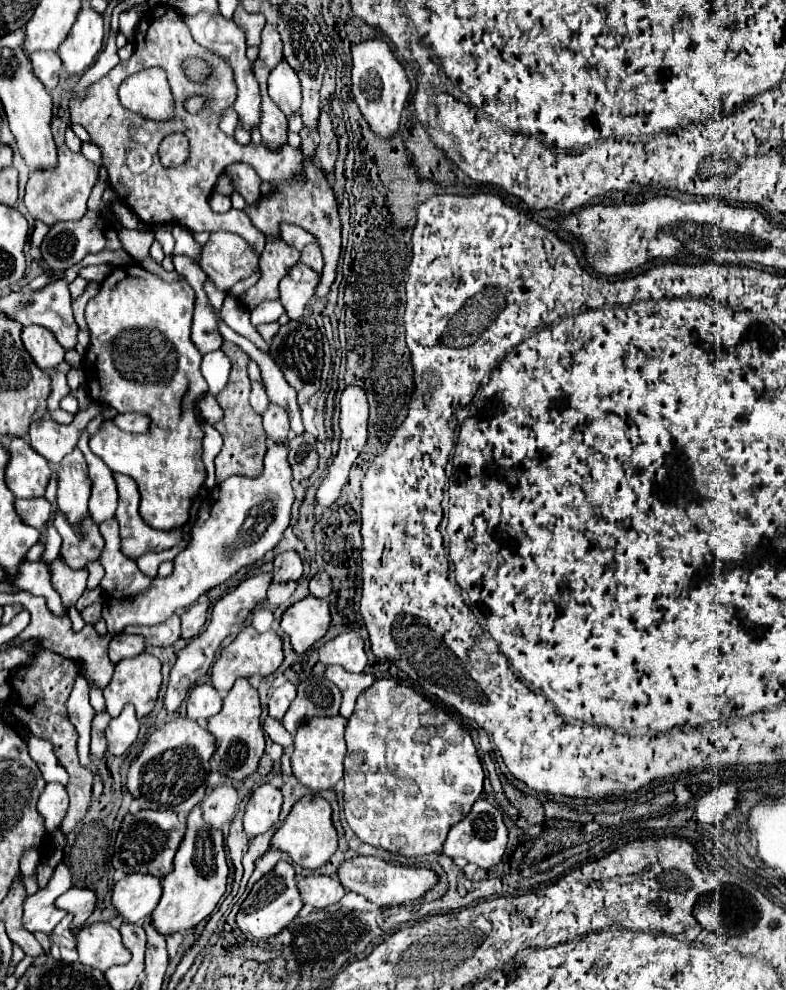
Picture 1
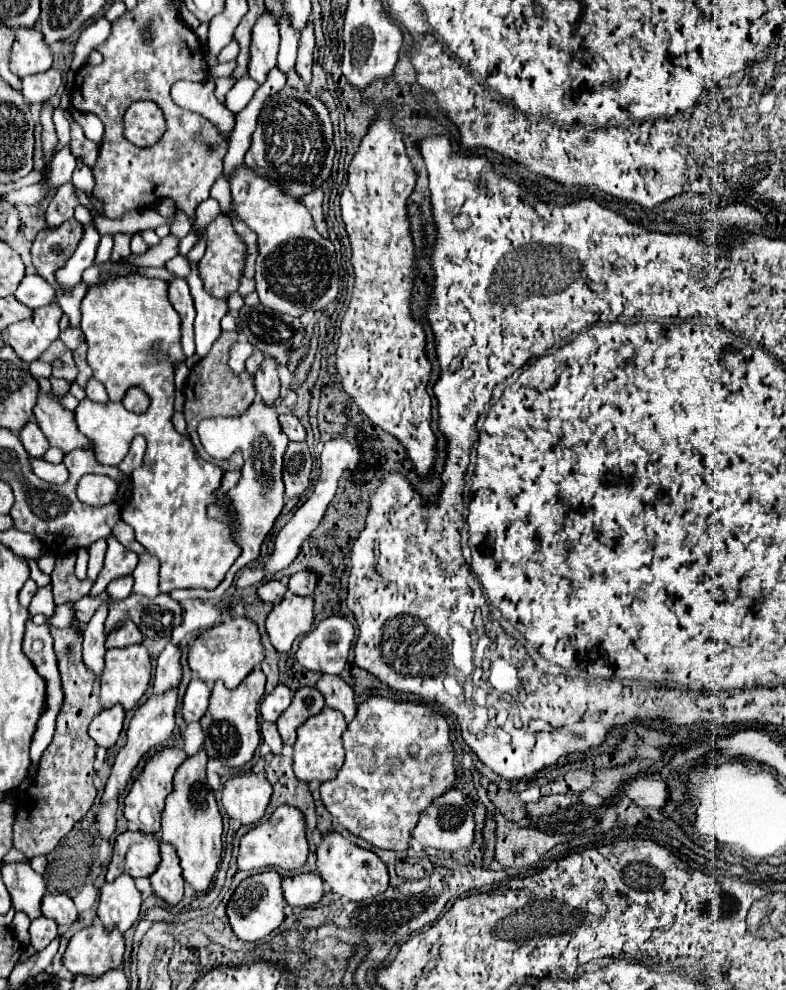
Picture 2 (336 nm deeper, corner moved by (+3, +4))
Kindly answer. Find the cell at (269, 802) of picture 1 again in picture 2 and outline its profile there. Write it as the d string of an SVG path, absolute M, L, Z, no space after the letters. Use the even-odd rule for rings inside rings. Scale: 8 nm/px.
M238 775L224 783L222 805L230 819L242 825L254 825L264 817L270 803L272 785L258 775Z

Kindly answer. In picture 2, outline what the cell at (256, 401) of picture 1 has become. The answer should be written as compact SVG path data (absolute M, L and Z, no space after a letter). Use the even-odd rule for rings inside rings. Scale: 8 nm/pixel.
M240 339L238 343L236 343L236 347L232 347L232 355L230 355L230 369L236 373L236 375L240 375L240 371L244 371L244 363L246 363L246 359L250 357L254 353L254 347L246 341L246 339Z

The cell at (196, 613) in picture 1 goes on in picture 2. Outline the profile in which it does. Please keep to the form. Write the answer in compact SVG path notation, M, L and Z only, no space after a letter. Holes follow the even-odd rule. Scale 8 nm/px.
M168 643L158 657L156 673L154 673L154 691L166 691L168 687L176 687L182 679L182 665L180 665L182 649L180 645Z

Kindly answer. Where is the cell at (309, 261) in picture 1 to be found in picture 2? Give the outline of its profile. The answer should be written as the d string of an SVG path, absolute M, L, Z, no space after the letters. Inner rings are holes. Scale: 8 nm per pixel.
M316 189L312 191L304 201L306 209L310 211L310 215L314 217L314 225L316 225L316 231L322 235L322 237L328 237L328 231L326 231L326 221L324 221L324 215L322 215L322 191Z

